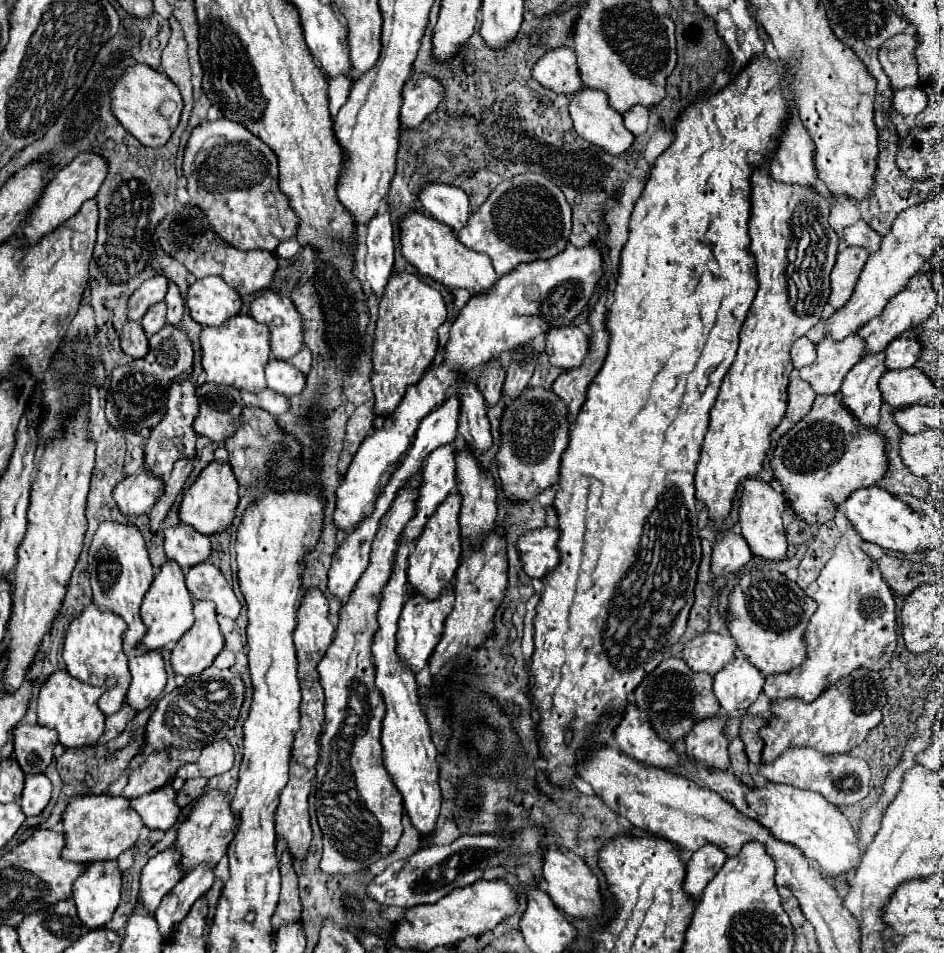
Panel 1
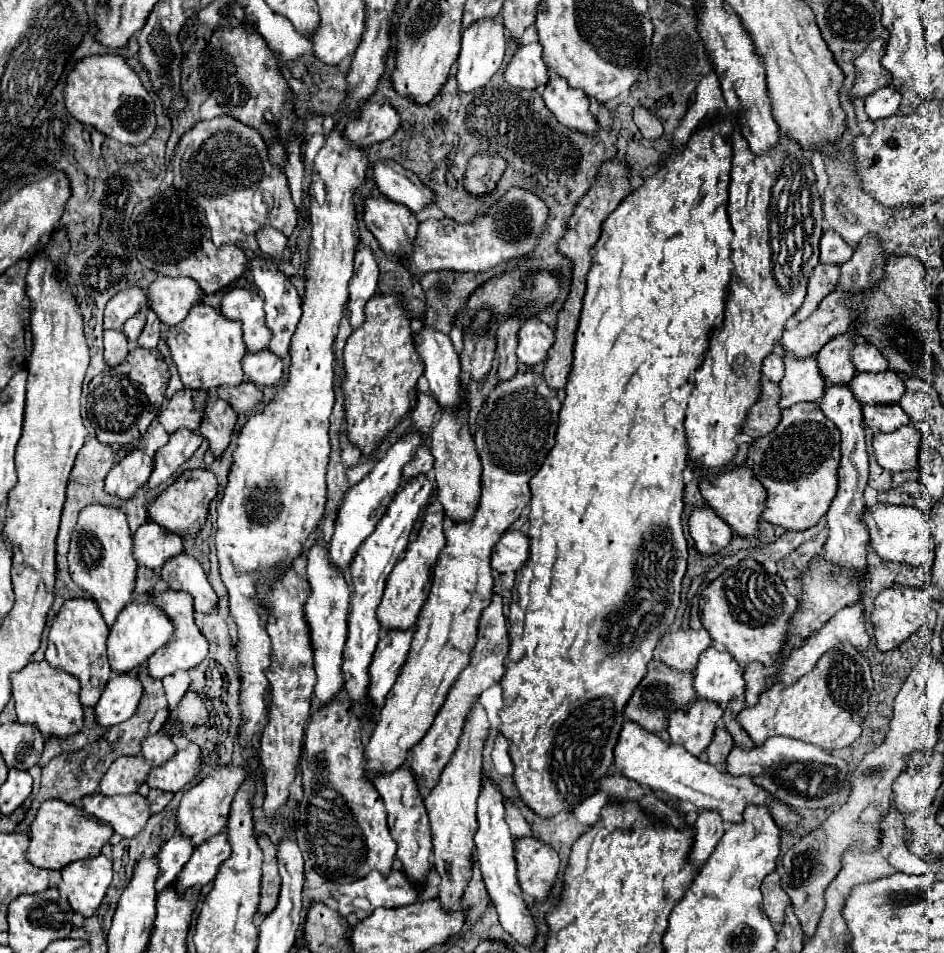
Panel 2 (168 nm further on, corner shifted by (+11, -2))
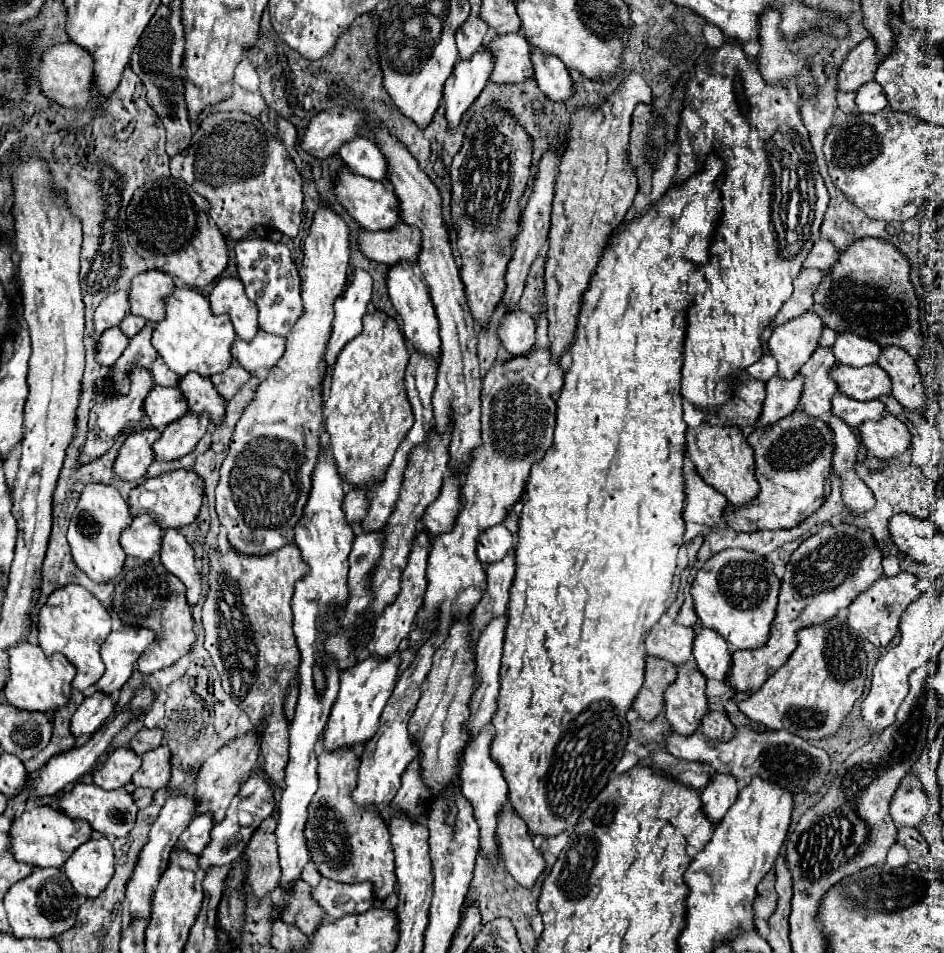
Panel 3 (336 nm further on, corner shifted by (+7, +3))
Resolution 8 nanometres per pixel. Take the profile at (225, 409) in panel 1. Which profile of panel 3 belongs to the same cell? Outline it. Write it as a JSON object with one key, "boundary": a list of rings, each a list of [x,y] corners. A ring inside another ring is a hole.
{"boundary":[[[154,385],[152,391],[144,399],[144,413],[148,415],[152,427],[160,429],[168,423],[186,415],[184,395],[176,387],[160,387]]]}

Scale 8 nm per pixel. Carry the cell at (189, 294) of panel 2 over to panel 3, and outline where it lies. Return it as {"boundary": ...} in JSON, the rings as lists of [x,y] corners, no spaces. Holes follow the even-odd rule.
{"boundary":[[[150,269],[132,279],[130,287],[130,313],[144,317],[146,321],[158,323],[164,319],[164,297],[174,289],[172,277]]]}

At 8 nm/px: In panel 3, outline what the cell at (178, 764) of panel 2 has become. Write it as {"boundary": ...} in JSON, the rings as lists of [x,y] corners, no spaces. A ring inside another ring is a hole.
{"boundary":[[[160,745],[142,755],[142,767],[132,775],[132,783],[136,787],[148,789],[162,789],[168,785],[170,779],[170,751],[168,747]]]}

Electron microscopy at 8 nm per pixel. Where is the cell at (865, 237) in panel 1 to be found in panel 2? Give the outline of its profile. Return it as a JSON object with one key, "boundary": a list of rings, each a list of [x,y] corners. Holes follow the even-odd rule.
{"boundary":[[[824,230],[820,240],[820,260],[830,264],[844,264],[852,258],[854,248],[846,244],[846,240],[832,230]]]}

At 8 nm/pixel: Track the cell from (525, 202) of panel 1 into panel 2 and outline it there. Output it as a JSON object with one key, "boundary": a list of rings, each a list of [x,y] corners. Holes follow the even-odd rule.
{"boundary":[[[512,186],[486,214],[476,214],[472,220],[460,224],[452,218],[426,220],[420,224],[414,242],[414,256],[410,270],[456,270],[456,272],[486,272],[506,262],[526,258],[540,242],[542,232],[548,228],[550,210],[534,192]]]}

